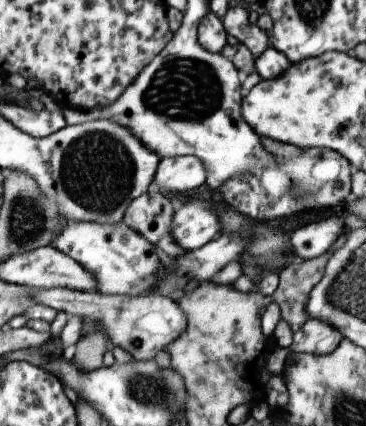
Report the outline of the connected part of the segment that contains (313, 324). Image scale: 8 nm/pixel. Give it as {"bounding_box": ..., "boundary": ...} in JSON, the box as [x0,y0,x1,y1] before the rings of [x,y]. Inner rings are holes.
{"bounding_box":[289,319,344,356],"boundary":[[[308,319],[296,332],[292,333],[289,350],[292,353],[312,354],[312,356],[330,354],[342,342],[344,336],[326,324],[324,320]]]}

